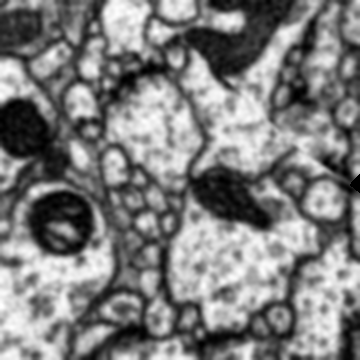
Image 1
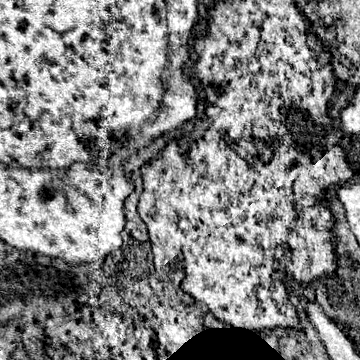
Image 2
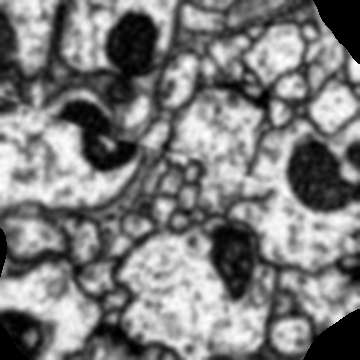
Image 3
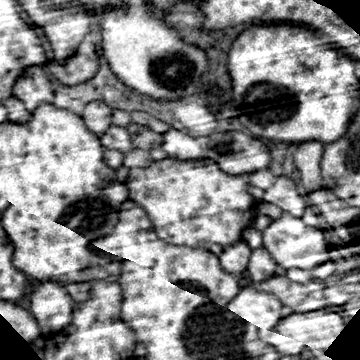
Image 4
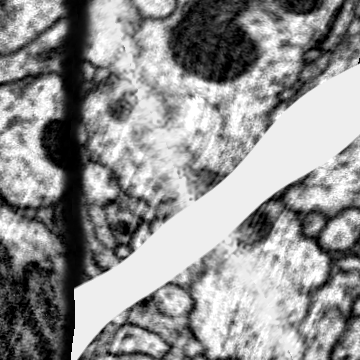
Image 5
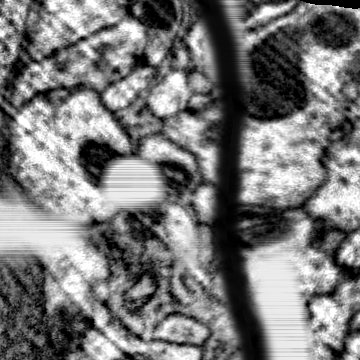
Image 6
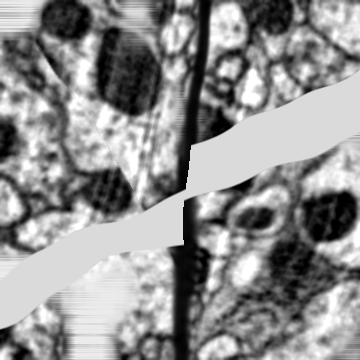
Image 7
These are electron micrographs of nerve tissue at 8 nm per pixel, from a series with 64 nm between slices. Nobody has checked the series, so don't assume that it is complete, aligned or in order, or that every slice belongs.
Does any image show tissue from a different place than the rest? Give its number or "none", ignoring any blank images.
2

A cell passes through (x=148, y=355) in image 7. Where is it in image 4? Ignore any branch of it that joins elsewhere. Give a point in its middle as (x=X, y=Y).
(x=16, y=113)

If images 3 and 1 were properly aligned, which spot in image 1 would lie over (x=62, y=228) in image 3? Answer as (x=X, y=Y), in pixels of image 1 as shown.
(x=101, y=315)

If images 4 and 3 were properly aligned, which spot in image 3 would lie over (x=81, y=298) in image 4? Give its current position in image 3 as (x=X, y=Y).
(x=286, y=308)

